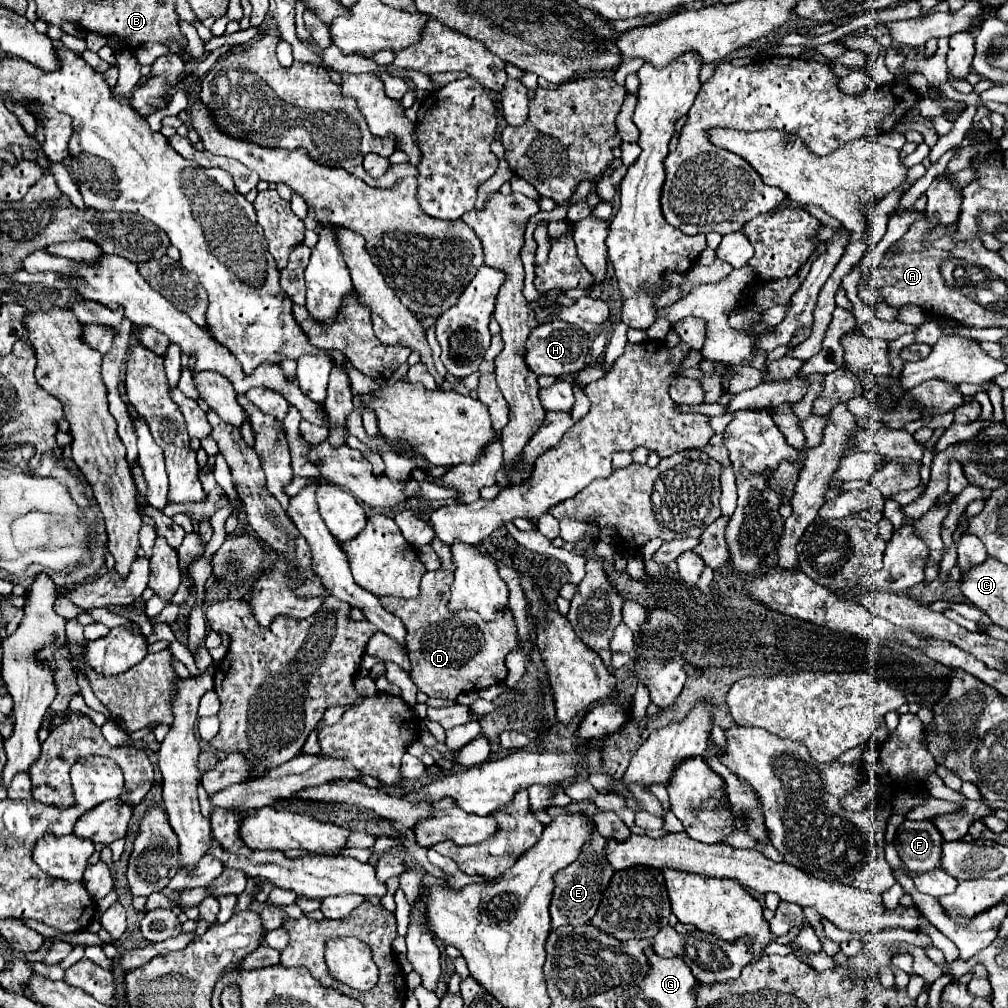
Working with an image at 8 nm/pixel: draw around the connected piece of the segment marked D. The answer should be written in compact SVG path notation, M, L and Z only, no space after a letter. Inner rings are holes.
M447 569L427 571L421 581L421 593L415 599L383 597L381 605L401 617L407 627L407 645L411 657L411 679L419 691L429 697L455 701L463 691L485 689L503 683L507 677L505 655L517 649L517 631L509 609L497 621L485 623L475 611L449 611L449 587L453 573Z

